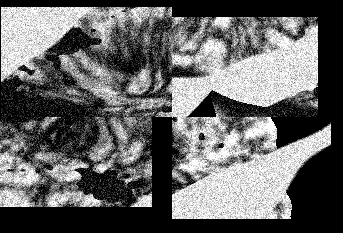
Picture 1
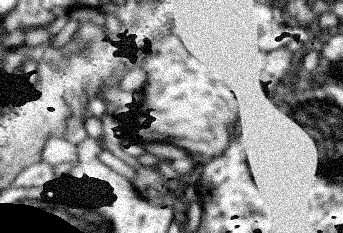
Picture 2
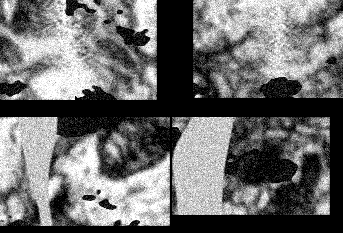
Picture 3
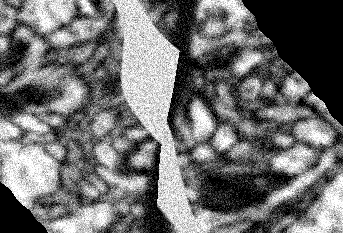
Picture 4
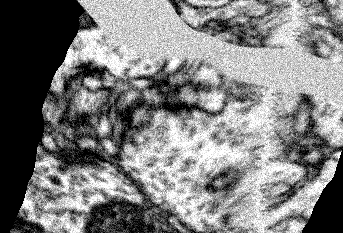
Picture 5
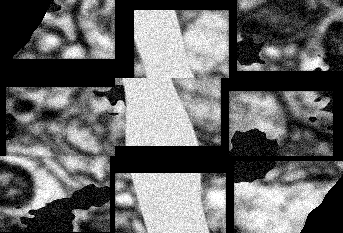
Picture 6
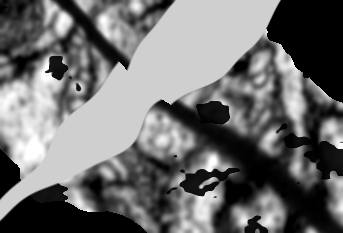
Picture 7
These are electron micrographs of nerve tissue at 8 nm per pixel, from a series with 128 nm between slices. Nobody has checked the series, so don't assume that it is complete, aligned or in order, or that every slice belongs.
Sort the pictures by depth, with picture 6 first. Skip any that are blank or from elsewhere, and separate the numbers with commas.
6, 7, 5, 2, 4, 1, 3

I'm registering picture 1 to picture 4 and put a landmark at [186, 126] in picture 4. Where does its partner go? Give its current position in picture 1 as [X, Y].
[42, 77]

